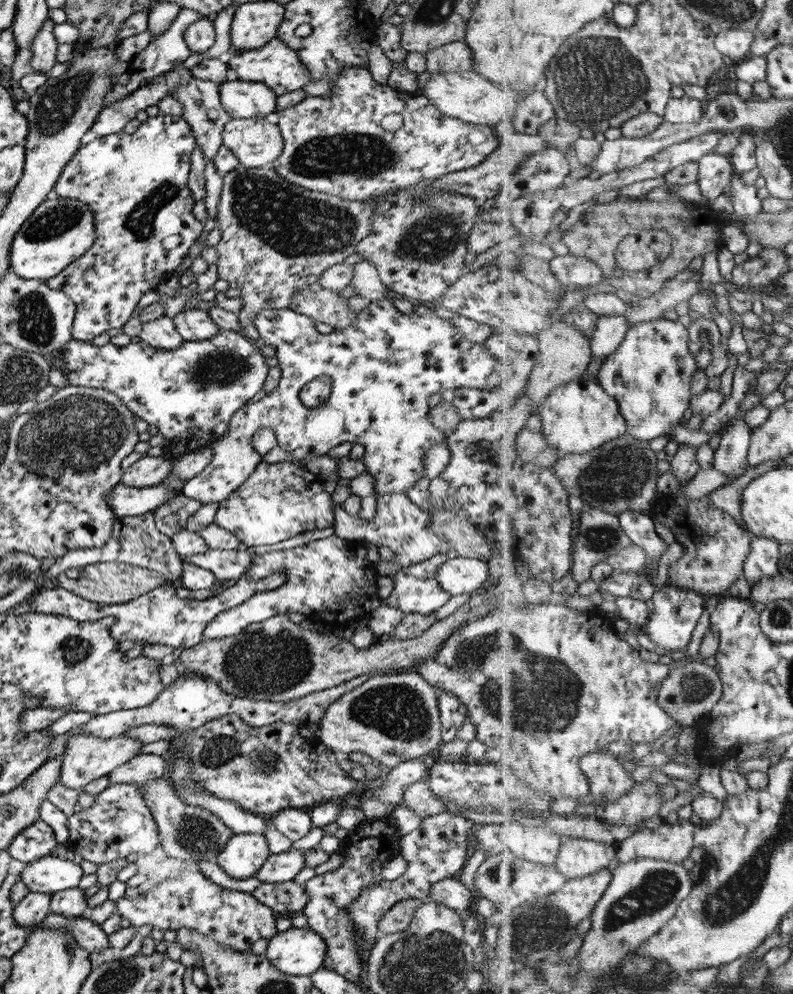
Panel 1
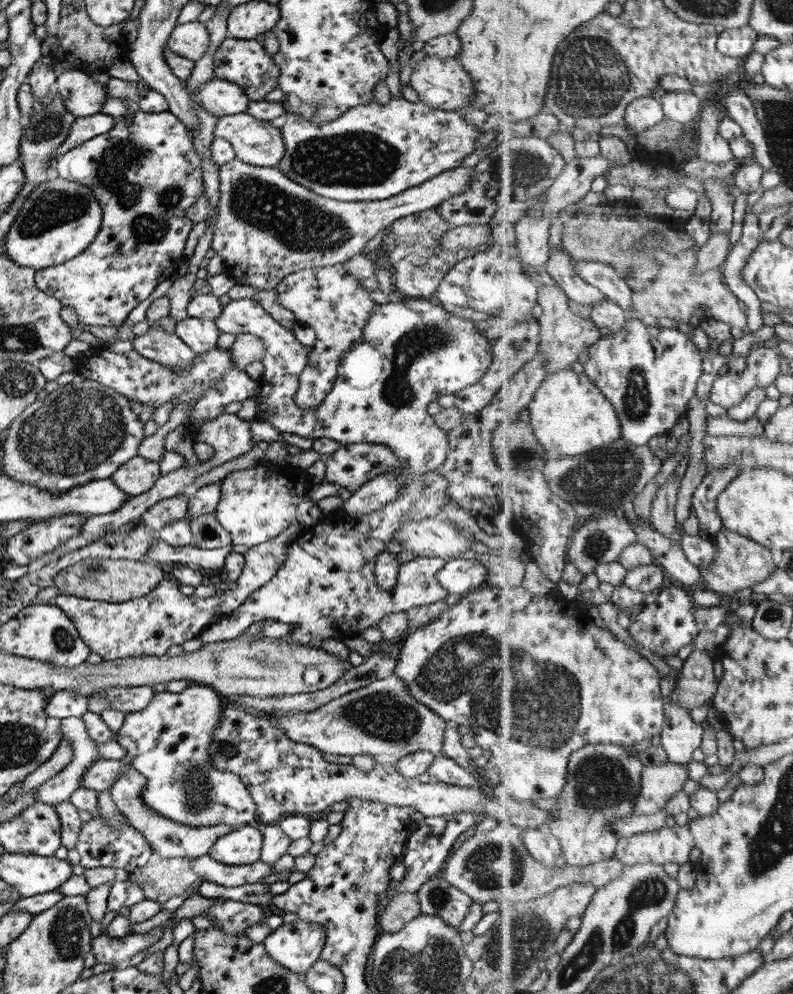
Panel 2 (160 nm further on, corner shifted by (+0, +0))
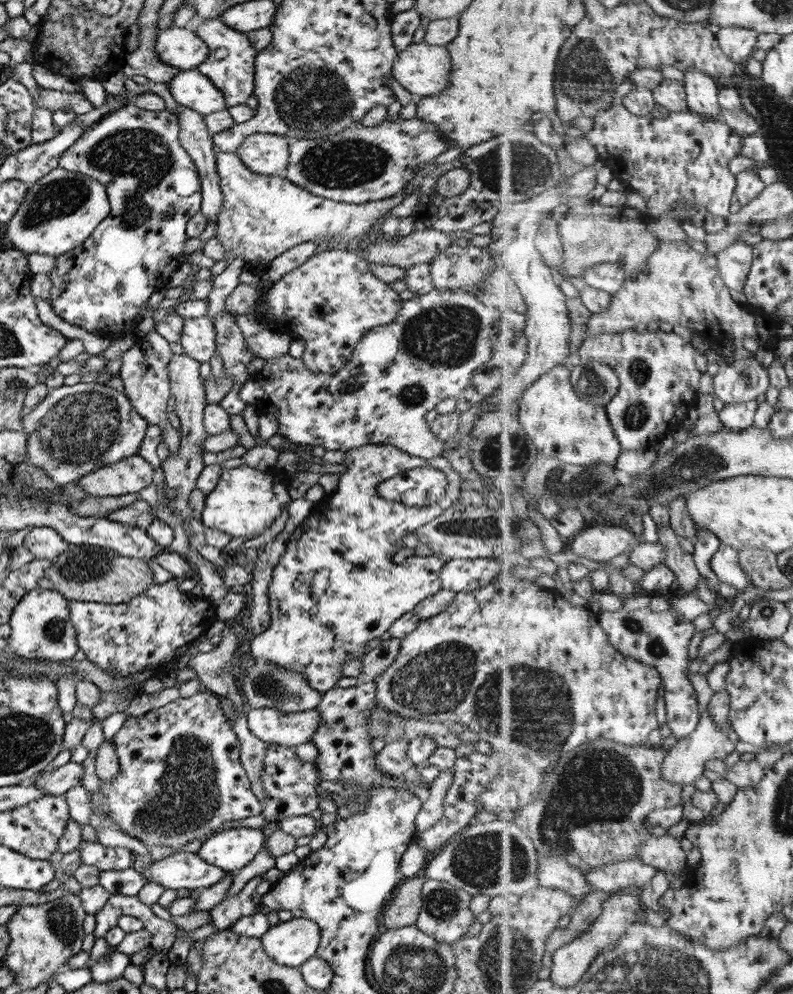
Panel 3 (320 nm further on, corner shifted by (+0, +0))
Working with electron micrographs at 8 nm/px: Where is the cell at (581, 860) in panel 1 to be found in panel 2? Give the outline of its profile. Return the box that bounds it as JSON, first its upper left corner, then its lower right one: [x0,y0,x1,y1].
[548,743,645,867]

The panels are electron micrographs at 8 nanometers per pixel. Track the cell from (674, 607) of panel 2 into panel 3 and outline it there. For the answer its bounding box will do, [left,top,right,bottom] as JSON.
[598,605,700,741]

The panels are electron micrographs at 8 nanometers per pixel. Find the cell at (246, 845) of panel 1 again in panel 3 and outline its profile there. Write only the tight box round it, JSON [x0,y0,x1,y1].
[195,827,264,872]

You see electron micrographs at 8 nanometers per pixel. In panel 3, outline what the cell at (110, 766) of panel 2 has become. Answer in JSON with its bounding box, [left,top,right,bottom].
[29,762,83,795]

